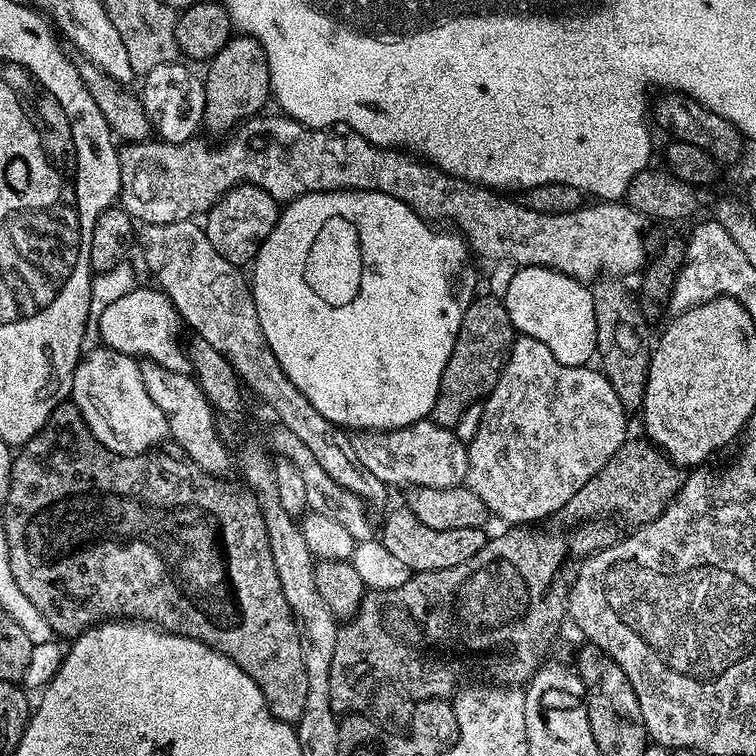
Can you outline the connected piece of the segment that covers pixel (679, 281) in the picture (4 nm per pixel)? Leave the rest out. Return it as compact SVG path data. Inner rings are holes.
M708 218L705 224L698 225L688 244L686 240L684 265L672 282L672 290L666 303L667 311L679 314L699 304L705 304L708 300L736 292L736 264L746 258L745 255L740 256L741 252L730 234L714 219Z

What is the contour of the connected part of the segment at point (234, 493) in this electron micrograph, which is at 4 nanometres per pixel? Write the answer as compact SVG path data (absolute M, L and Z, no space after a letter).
M60 403L52 411L50 418L46 418L42 430L38 430L38 434L34 434L34 438L30 438L15 453L12 462L10 494L6 494L6 502L2 505L2 526L6 530L10 570L14 570L14 582L18 582L18 590L22 590L22 594L26 594L30 602L34 602L34 610L38 610L38 614L46 618L57 637L75 638L87 628L94 628L109 620L131 618L137 622L147 622L166 632L172 632L175 636L185 636L202 642L218 654L230 658L230 662L234 662L234 666L243 670L258 686L258 690L262 690L262 698L269 708L276 696L292 696L296 688L307 688L307 678L301 647L296 642L296 634L292 628L290 606L287 605L286 594L282 594L278 570L274 570L274 558L270 554L268 535L260 508L247 487L231 488L230 485L223 484L223 479L208 475L187 459L176 456L167 456L164 450L143 452L140 456L114 454L92 437L92 431L75 404Z

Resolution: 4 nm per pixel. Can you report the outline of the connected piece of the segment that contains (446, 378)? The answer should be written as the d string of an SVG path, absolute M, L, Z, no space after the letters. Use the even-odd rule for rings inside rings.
M461 336L454 342L456 356L450 354L446 370L440 379L436 401L432 407L431 420L443 428L455 429L456 423L468 412L471 404L479 405L492 391L504 369L504 363L512 352L512 344L504 344L500 336Z

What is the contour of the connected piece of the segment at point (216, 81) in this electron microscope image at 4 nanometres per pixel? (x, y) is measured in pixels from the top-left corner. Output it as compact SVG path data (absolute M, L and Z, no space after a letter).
M236 34L207 61L208 73L202 76L204 86L203 127L212 132L228 132L235 124L251 121L265 111L264 103L272 96L268 59L253 36Z

